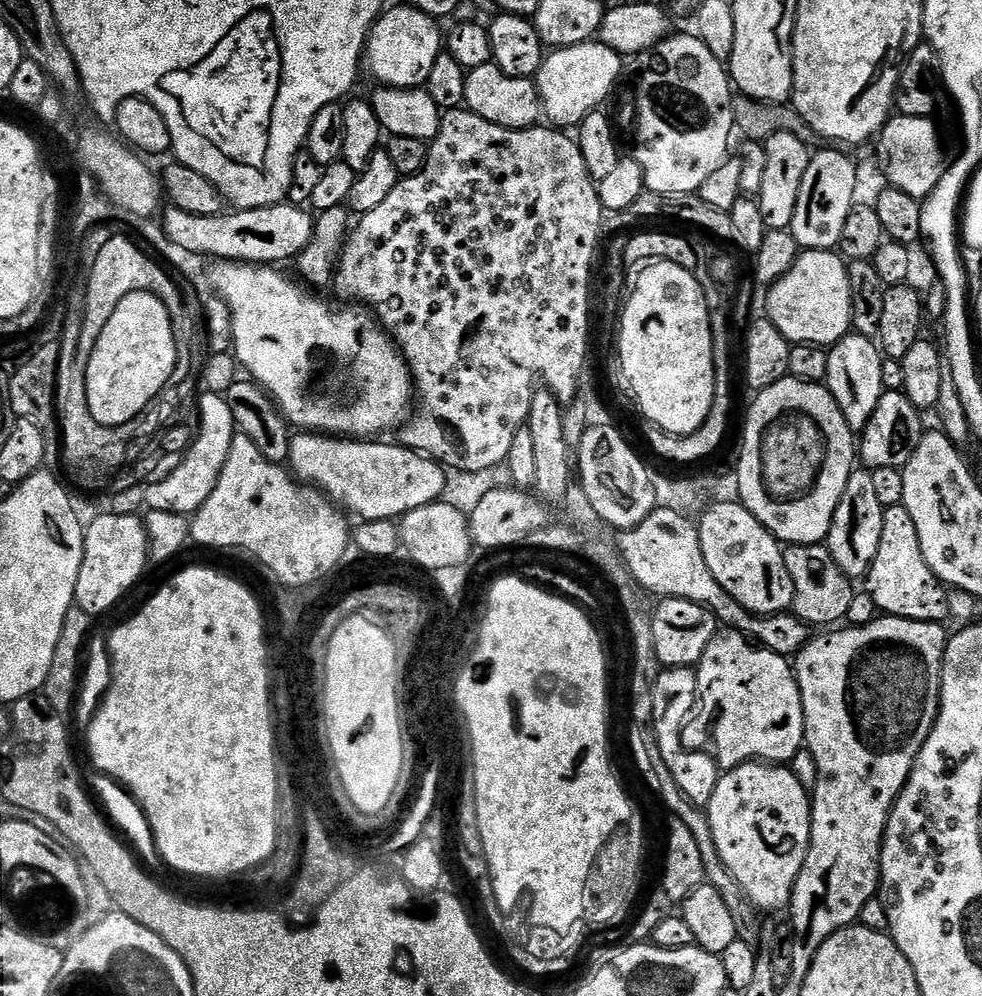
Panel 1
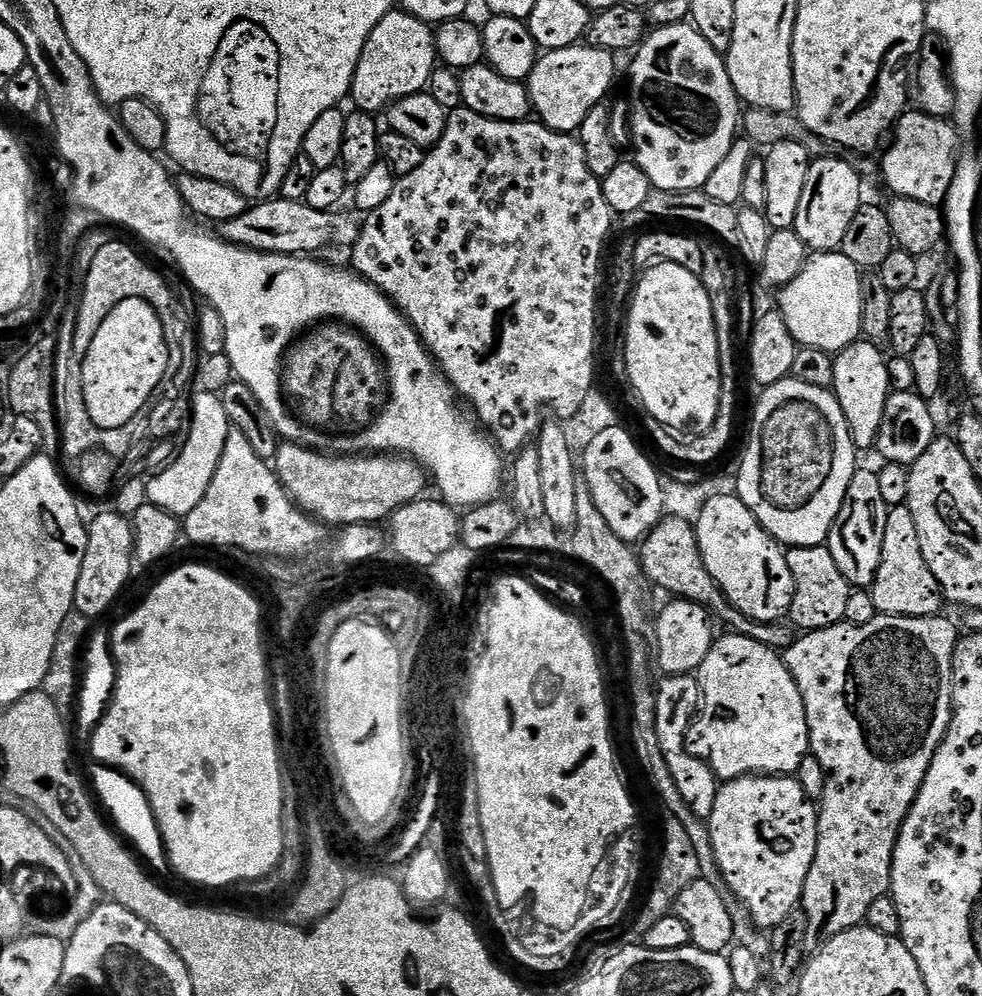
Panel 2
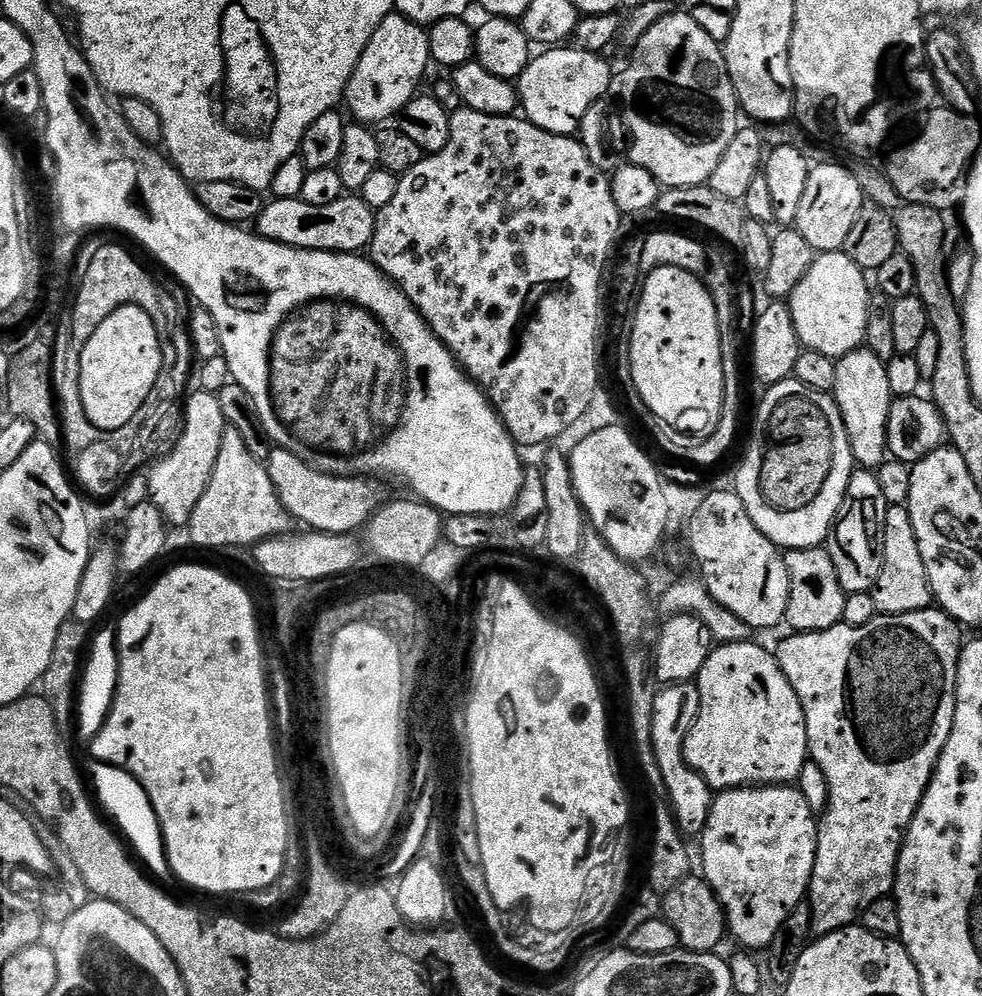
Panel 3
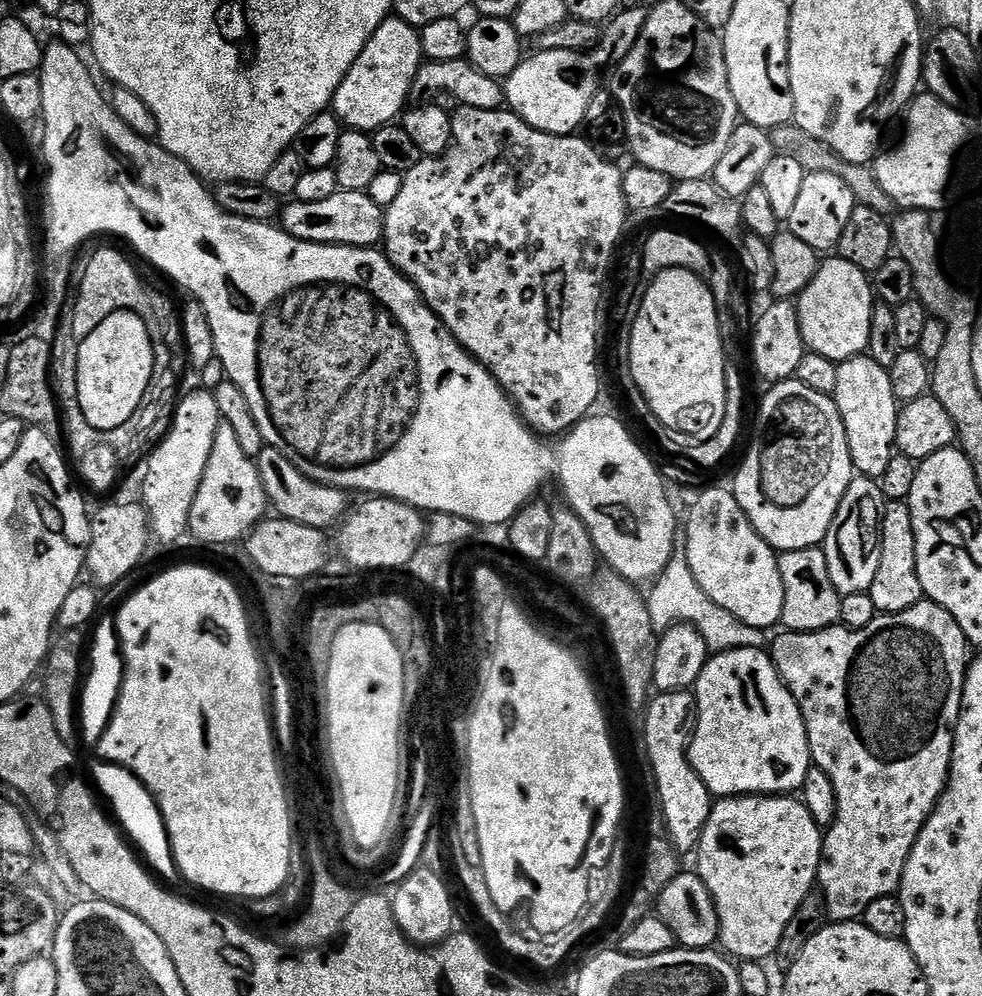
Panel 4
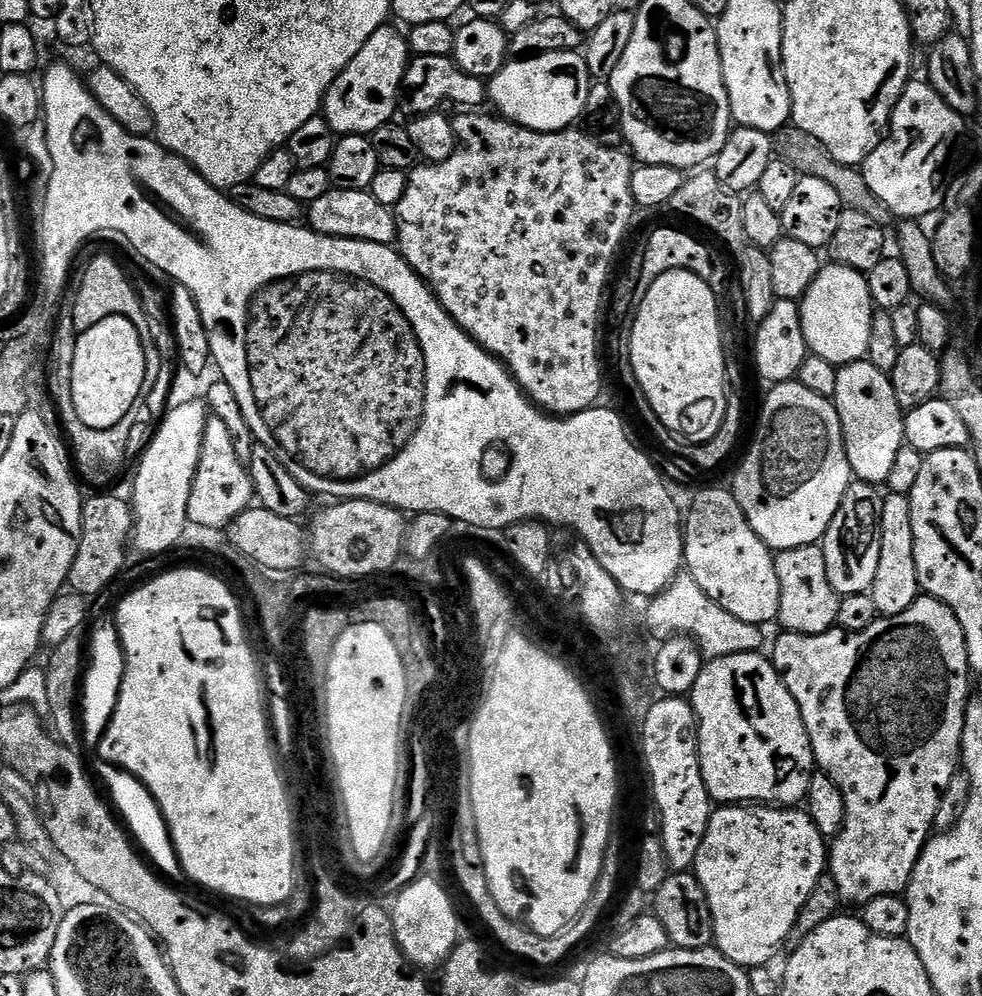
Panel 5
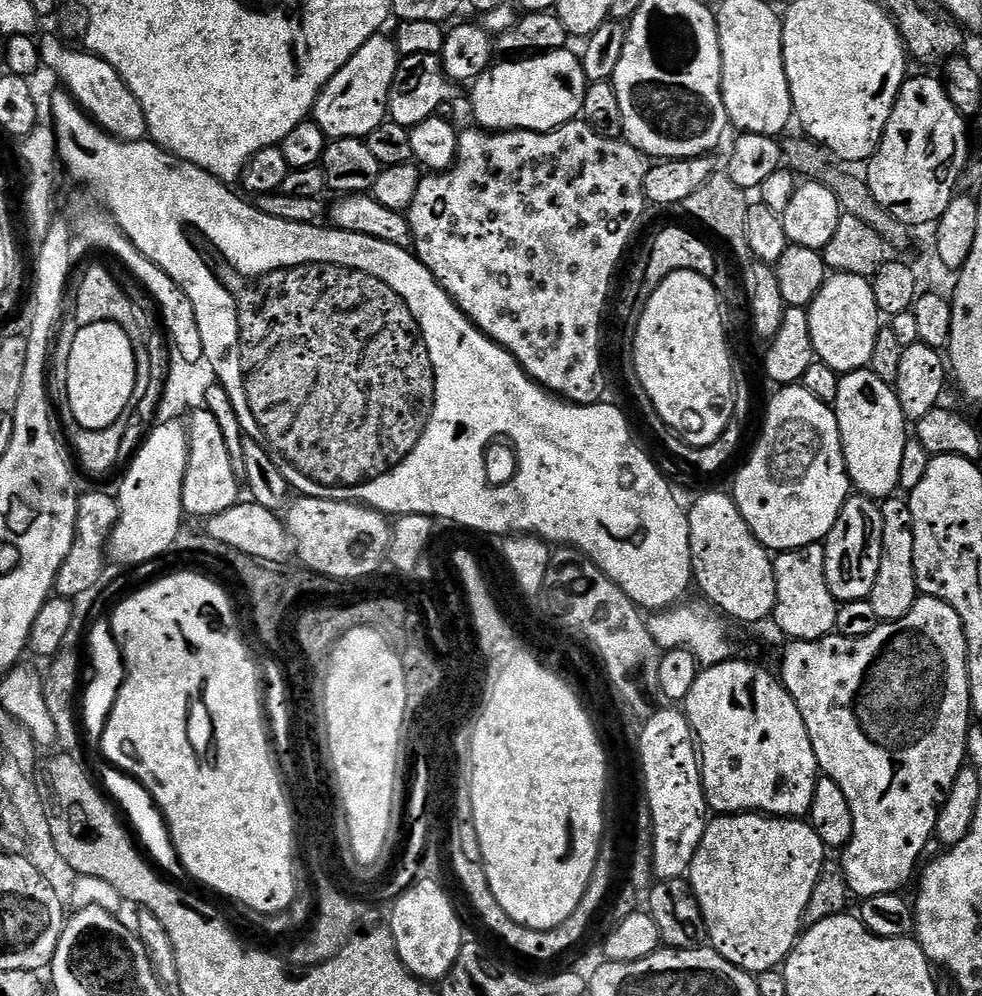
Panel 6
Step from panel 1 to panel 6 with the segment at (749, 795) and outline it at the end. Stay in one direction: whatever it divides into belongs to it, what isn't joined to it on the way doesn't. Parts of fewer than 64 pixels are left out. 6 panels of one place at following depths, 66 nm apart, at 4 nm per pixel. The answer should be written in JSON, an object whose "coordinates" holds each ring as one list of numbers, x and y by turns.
{"coordinates":[[720,814,709,819,702,842,687,874,708,931,707,943,744,972,759,974,779,969,792,952,805,927,806,906,814,894,814,882,826,863,826,849,812,825,800,818,767,814]]}

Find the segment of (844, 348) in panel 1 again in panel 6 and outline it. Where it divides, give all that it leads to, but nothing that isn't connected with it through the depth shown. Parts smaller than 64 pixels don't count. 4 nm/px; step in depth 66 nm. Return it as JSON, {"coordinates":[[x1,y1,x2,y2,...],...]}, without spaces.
{"coordinates":[[871,370,845,372,840,377,834,411,844,451,844,468,848,471,849,481,859,495,869,496,877,502,887,500,900,488,902,450,906,450,906,442,910,438,910,424,902,414,902,406,896,397,895,387,882,382,882,378,875,376]]}

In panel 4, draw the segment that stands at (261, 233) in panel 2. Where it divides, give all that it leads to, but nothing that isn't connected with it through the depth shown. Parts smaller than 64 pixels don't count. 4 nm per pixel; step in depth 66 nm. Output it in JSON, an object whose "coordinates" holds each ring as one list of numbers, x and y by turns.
{"coordinates":[[336,191,322,202,293,199,283,205,278,216,284,231,294,238,315,244,341,244,355,248,375,248,384,239,384,209,367,192]]}

